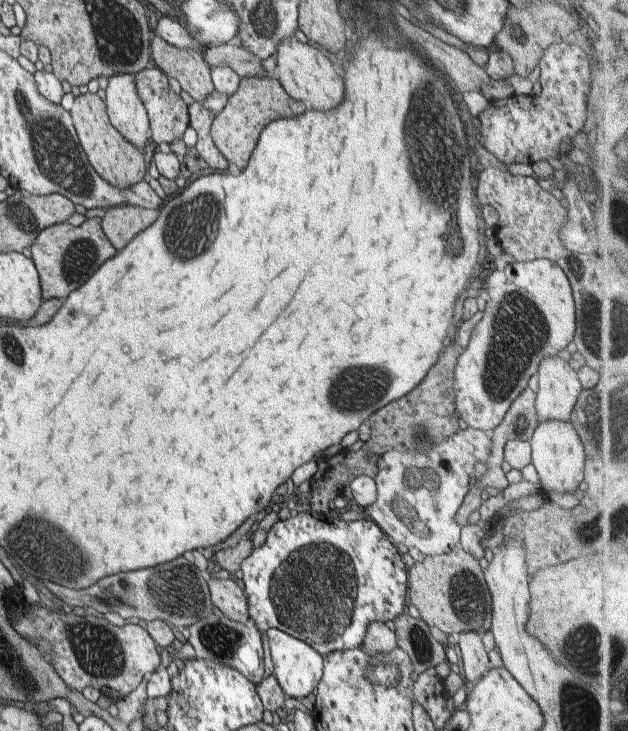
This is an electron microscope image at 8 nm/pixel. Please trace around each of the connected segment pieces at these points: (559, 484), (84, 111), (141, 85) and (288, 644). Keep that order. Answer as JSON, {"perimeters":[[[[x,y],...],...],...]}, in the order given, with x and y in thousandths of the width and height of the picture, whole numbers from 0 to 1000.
{"perimeters":[[[[873,575],[858,579],[842,603],[846,633],[860,654],[857,669],[868,677],[873,673],[925,673],[932,657],[932,633],[936,632],[930,607],[911,577]]],[[[153,127],[127,129],[118,135],[110,150],[127,200],[150,233],[182,257],[207,257],[223,249],[232,238],[229,211],[213,197],[204,194],[175,167],[170,145]]],[[[240,88],[226,98],[213,103],[217,112],[217,123],[220,131],[234,150],[237,171],[240,175],[240,187],[248,197],[268,194],[272,197],[280,192],[287,192],[293,186],[303,170],[301,145],[293,141],[287,129],[280,129],[269,116],[268,105],[263,98],[258,98],[252,92]]],[[[428,859],[422,866],[430,880],[430,892],[436,907],[435,922],[439,925],[441,933],[454,949],[482,959],[486,952],[497,948],[513,930],[516,899],[487,878],[481,878],[481,876],[475,876],[441,859]]]]}

